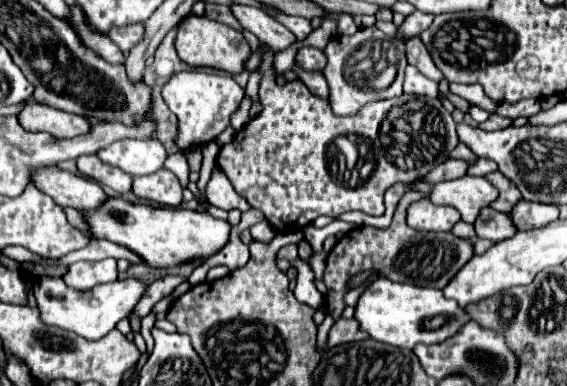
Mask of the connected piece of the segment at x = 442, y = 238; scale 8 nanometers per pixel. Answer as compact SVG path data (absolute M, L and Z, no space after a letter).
M407 192L397 206L393 224L387 230L359 226L347 232L335 248L327 254L323 282L329 290L325 296L325 310L335 320L341 318L345 310L345 294L349 292L349 280L365 270L377 270L393 282L409 282L417 286L433 286L445 288L451 278L469 262L473 256L473 244L469 240L461 240L451 232L419 232L409 228L406 222L407 209L415 201L423 198L420 192Z

